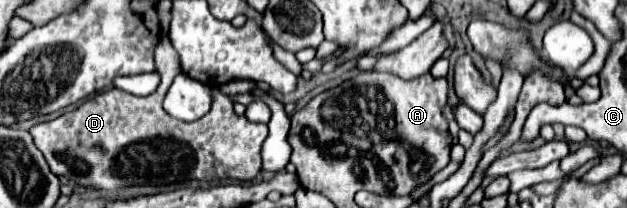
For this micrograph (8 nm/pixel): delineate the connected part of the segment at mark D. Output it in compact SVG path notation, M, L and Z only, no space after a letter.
M166 34L160 36L154 52L160 84L150 96L140 98L112 88L56 120L30 128L34 144L44 154L50 170L80 186L112 192L126 186L162 186L168 180L254 180L262 170L260 150L268 136L268 126L236 116L234 102L220 88L212 88L212 108L206 116L194 122L170 118L162 108L162 100L180 72L180 60Z

